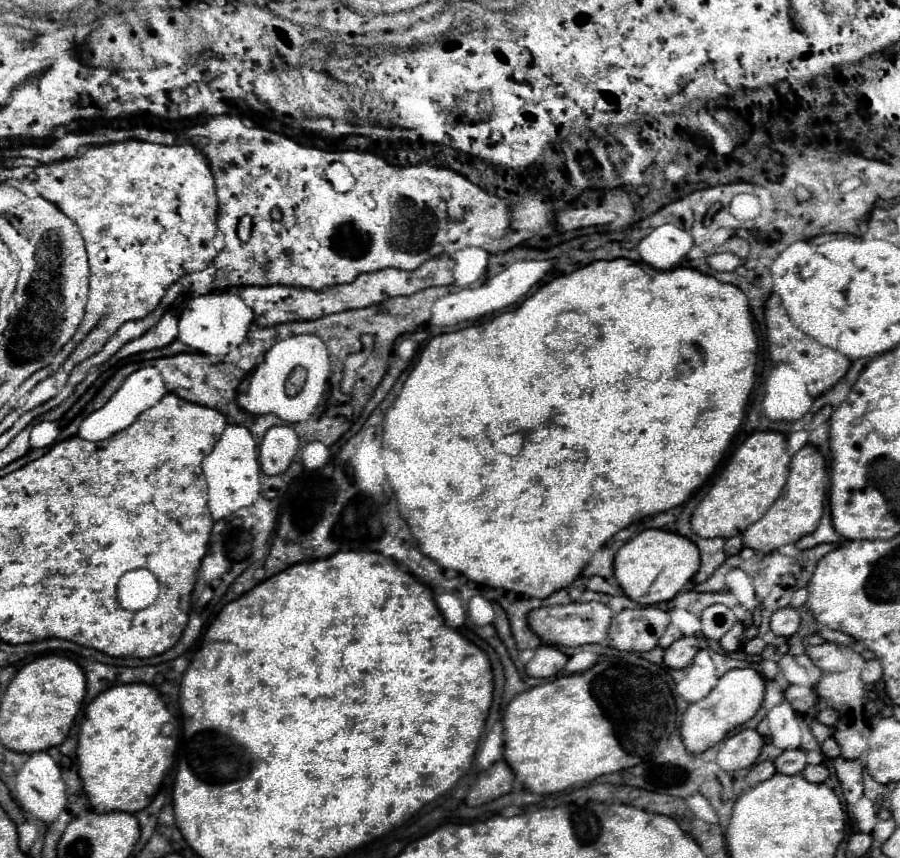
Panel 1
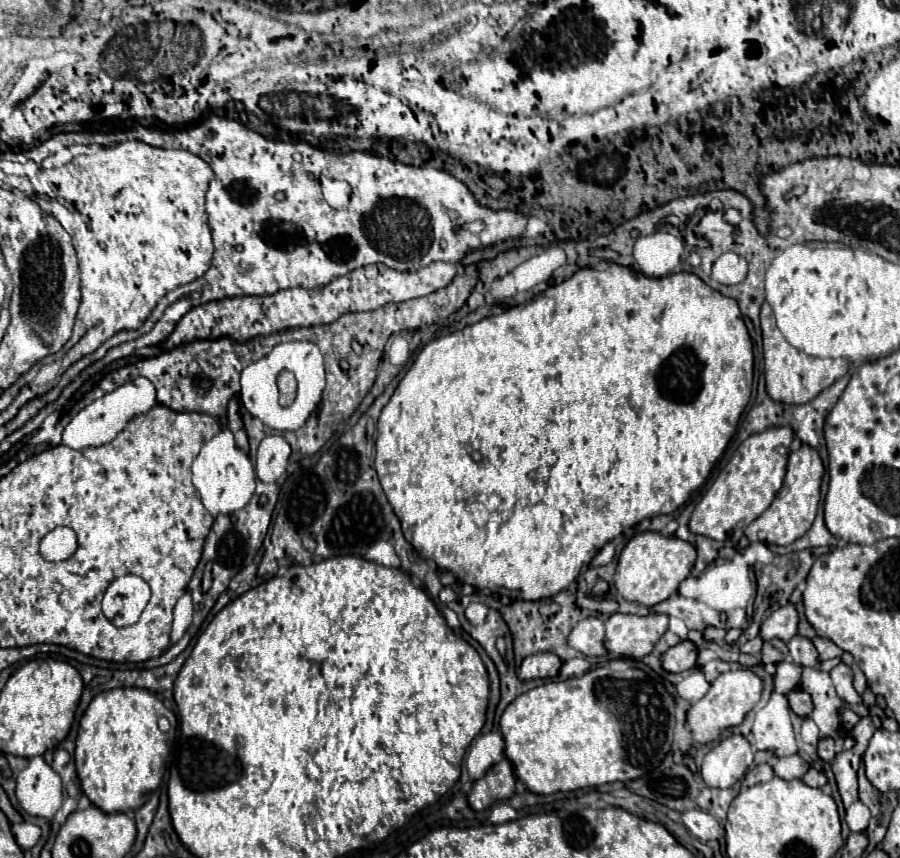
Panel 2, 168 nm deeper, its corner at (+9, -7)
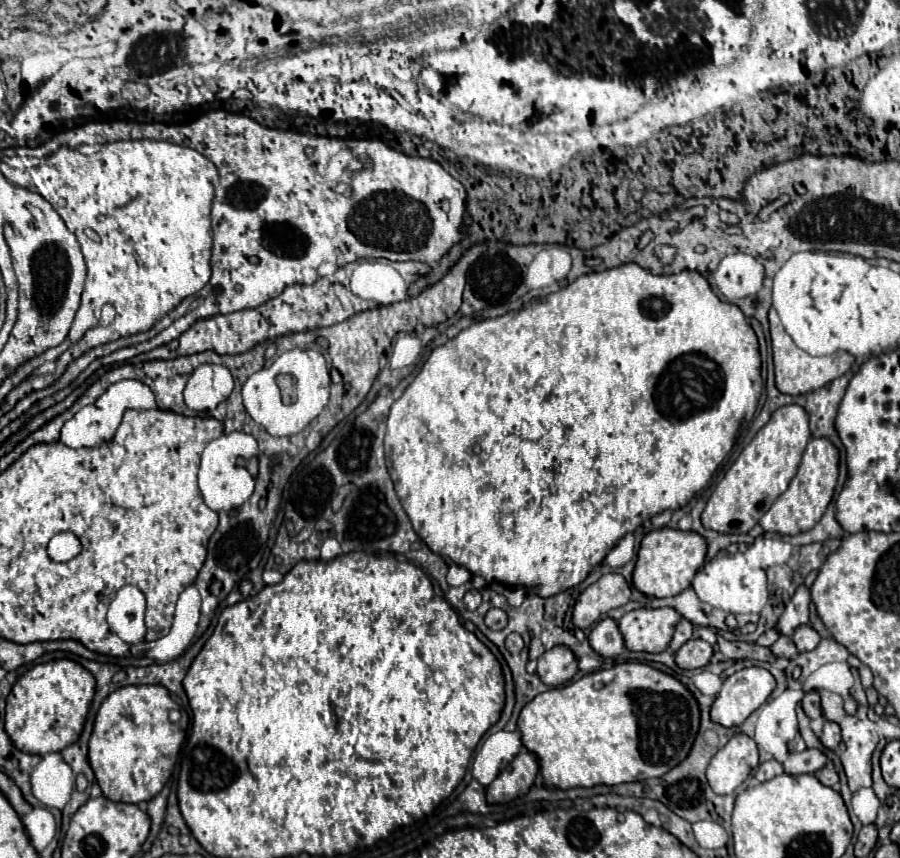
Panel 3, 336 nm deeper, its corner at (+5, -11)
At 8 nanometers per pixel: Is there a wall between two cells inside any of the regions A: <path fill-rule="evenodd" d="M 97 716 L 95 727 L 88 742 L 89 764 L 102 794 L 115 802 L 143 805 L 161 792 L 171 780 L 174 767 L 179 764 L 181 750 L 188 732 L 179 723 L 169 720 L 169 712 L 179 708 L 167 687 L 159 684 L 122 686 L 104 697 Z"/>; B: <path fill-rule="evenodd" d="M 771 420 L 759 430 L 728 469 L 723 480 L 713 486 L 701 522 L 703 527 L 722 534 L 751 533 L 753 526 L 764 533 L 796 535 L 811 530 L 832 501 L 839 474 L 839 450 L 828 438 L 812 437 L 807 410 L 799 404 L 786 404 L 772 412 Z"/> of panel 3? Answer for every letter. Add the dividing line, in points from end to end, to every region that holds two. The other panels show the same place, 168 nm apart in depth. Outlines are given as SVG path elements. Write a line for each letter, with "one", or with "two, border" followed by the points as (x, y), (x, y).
A: one
B: two, border (811, 436), (804, 447), (796, 473), (786, 488), (760, 516), (757, 522), (758, 525)

